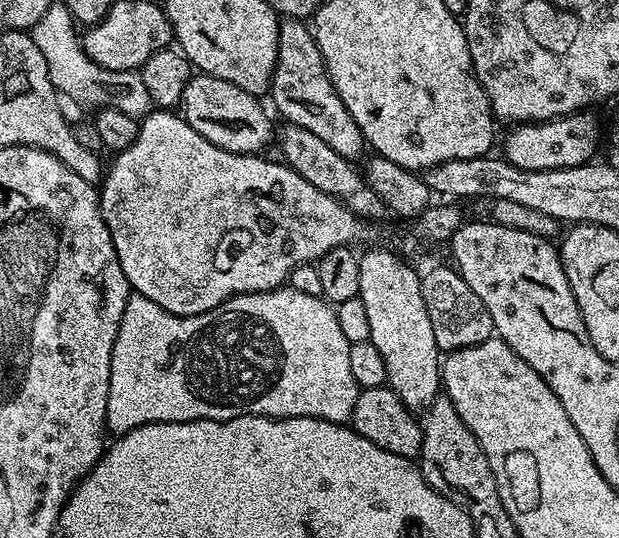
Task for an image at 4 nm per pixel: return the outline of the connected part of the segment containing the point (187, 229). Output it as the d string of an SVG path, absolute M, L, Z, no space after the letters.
M152 110L139 121L134 142L130 142L126 150L111 157L112 165L107 165L98 188L100 213L106 222L106 230L110 230L118 262L122 262L122 274L126 274L128 287L135 295L150 298L150 302L162 306L162 310L175 316L197 316L214 310L232 296L272 292L281 287L287 281L288 275L303 264L319 262L327 252L335 248L355 245L355 240L366 228L365 221L355 216L342 202L338 202L338 198L330 198L330 194L322 194L318 186L310 186L306 178L302 178L279 159L263 160L262 157L264 156L260 154L244 155L220 149L213 142L208 142L202 134L198 134L182 115L172 110Z

